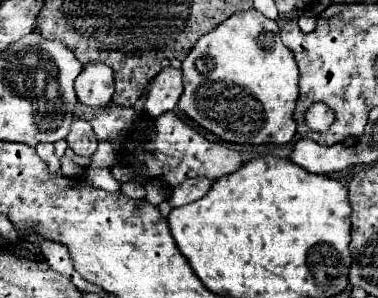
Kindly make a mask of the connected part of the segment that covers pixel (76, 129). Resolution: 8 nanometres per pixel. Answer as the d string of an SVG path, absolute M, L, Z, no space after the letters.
M74 121L72 123L72 129L66 137L70 149L74 149L74 153L78 155L84 155L84 157L92 157L96 147L98 147L98 141L94 139L94 131L88 123L82 123L82 121Z

